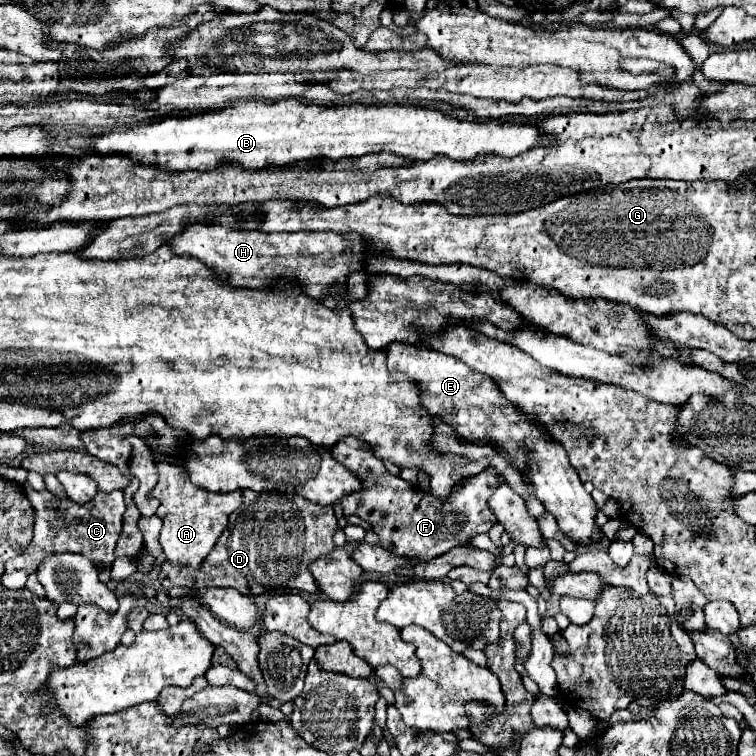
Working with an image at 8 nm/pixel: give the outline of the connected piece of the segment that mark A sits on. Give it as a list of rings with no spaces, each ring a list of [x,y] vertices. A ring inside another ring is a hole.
[[[169,464],[161,472],[157,486],[151,490],[151,494],[161,502],[161,506],[157,508],[157,516],[163,520],[159,542],[163,546],[165,556],[171,562],[197,568],[205,560],[205,556],[213,550],[215,542],[225,530],[229,514],[241,506],[241,492],[237,490],[237,492],[213,494],[209,490],[197,488],[191,484],[189,476],[183,470],[179,472],[179,468],[173,468]],[[173,472],[179,476],[173,476]]]

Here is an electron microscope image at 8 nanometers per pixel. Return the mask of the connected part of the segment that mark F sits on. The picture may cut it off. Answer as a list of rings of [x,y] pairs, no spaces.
[[[341,438],[341,442],[333,446],[331,456],[361,480],[361,490],[341,498],[343,512],[367,520],[373,526],[373,532],[379,536],[379,544],[385,550],[391,550],[391,554],[431,560],[449,552],[453,546],[465,546],[467,540],[477,532],[489,532],[497,520],[487,508],[487,498],[503,480],[495,468],[487,468],[473,478],[461,480],[453,488],[451,496],[441,500],[423,492],[421,488],[415,488],[401,476],[391,474],[361,438]]]

